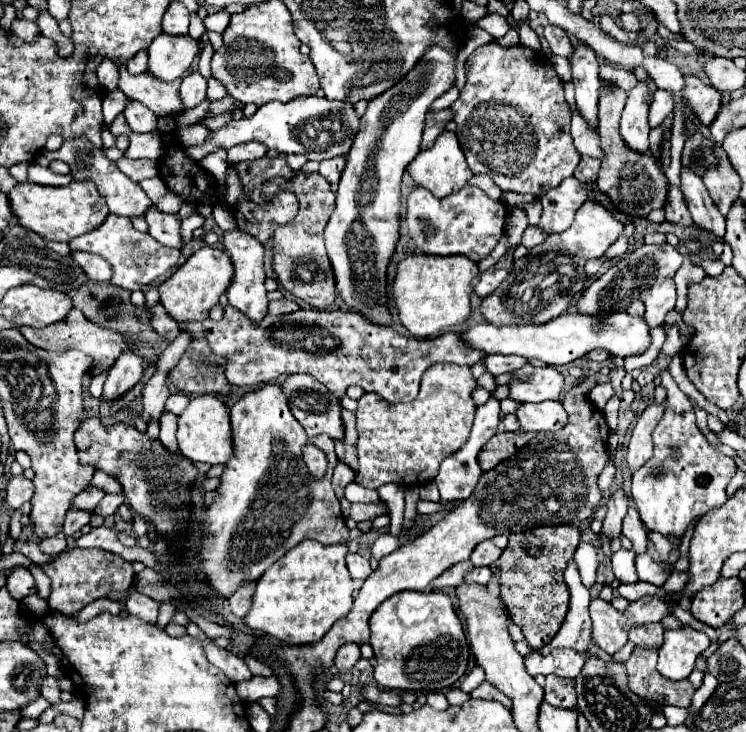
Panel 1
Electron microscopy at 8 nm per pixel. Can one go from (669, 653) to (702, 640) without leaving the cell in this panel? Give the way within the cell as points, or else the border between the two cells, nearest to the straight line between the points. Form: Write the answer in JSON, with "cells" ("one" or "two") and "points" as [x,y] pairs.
{"cells":"one","points":[[684,634]]}

